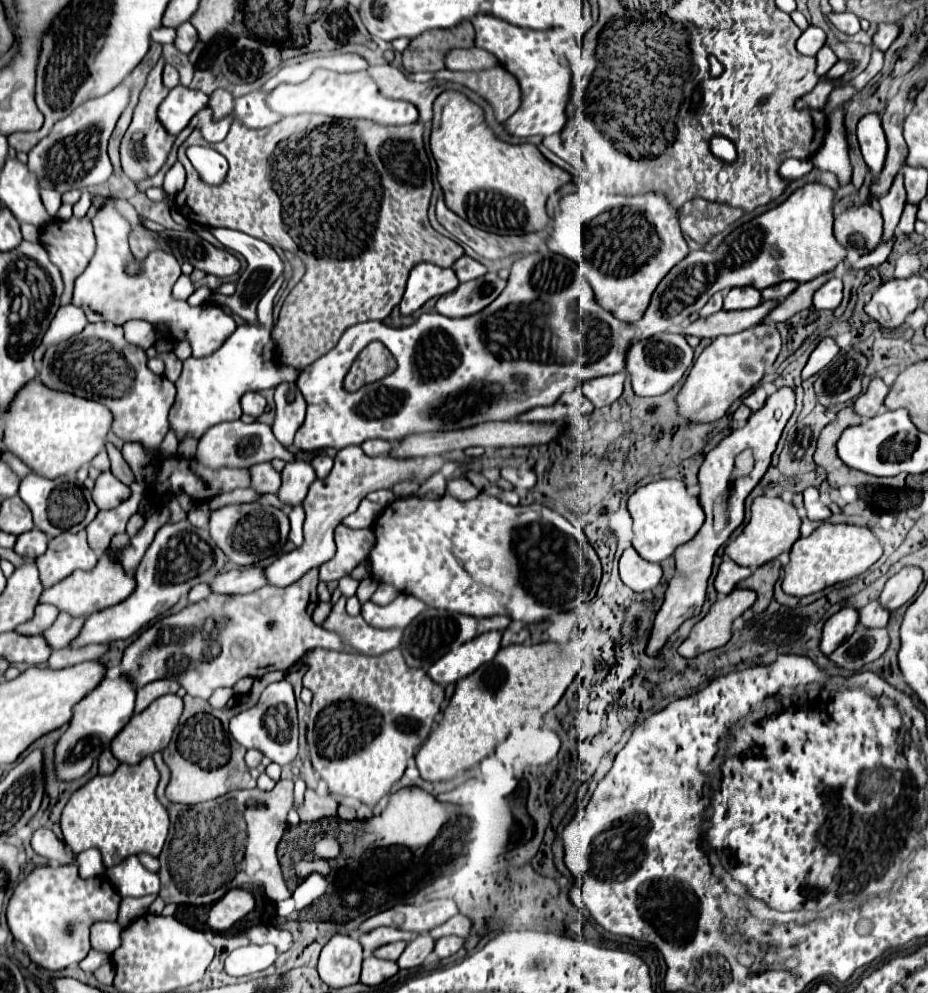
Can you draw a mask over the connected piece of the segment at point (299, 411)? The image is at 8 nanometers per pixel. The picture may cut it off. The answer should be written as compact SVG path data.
M282 383L276 387L276 417L272 431L282 445L292 445L292 437L304 423L306 401L294 383Z

